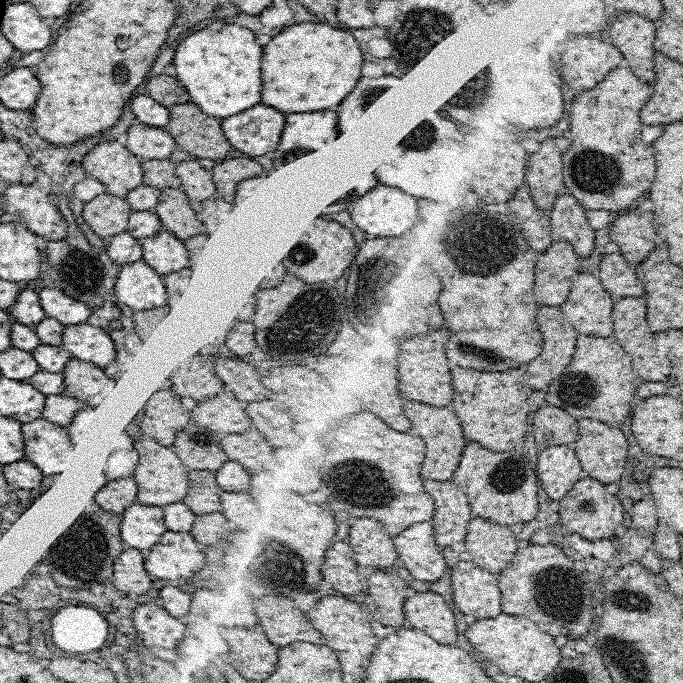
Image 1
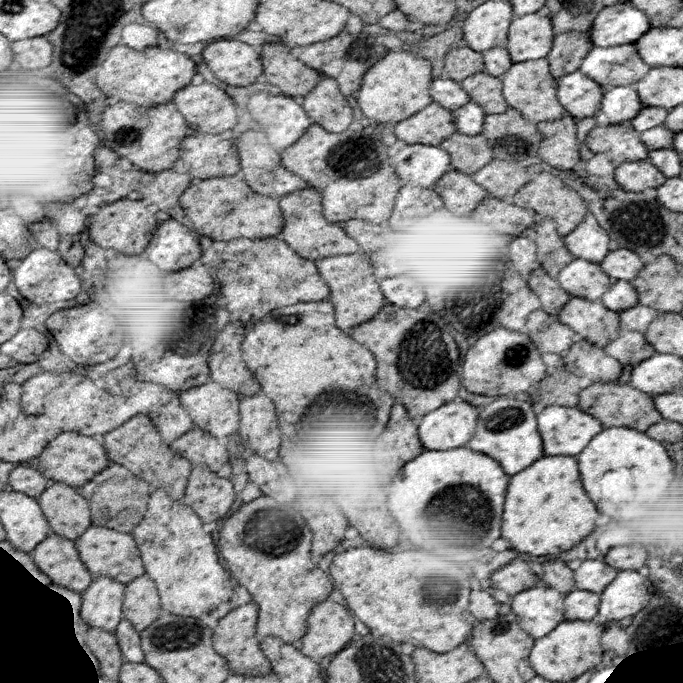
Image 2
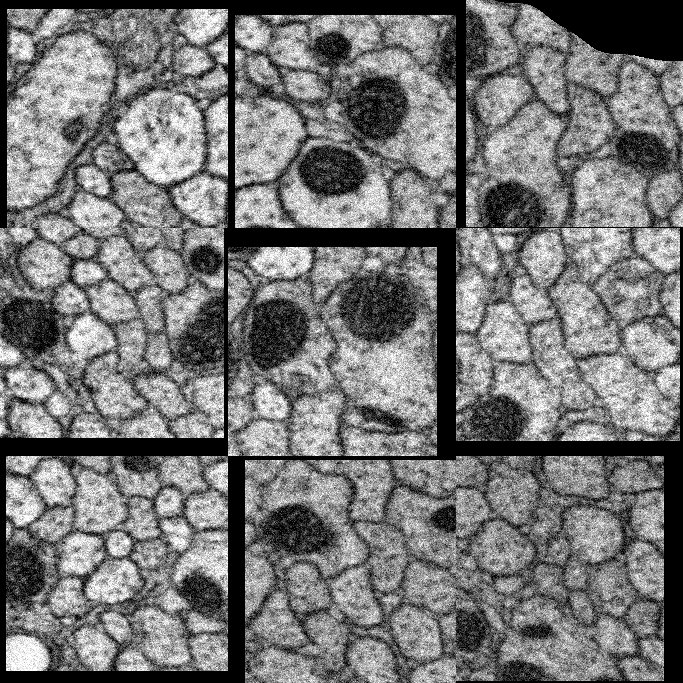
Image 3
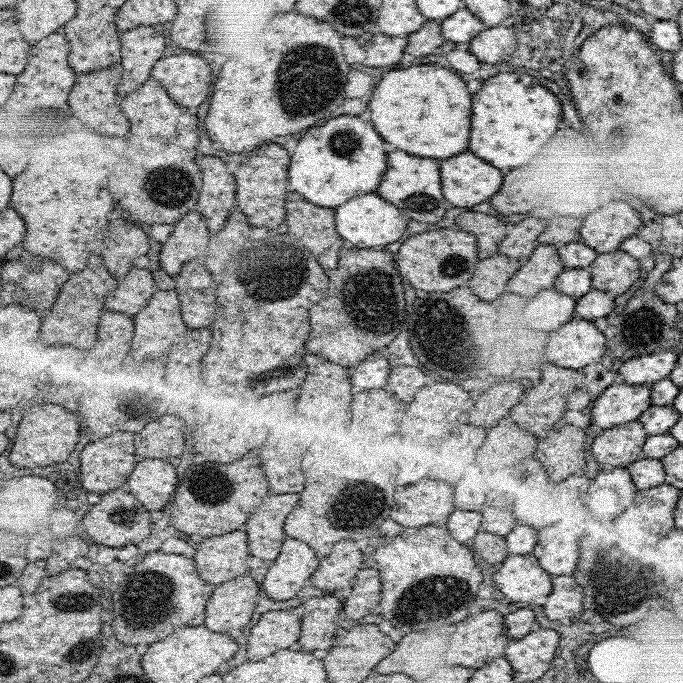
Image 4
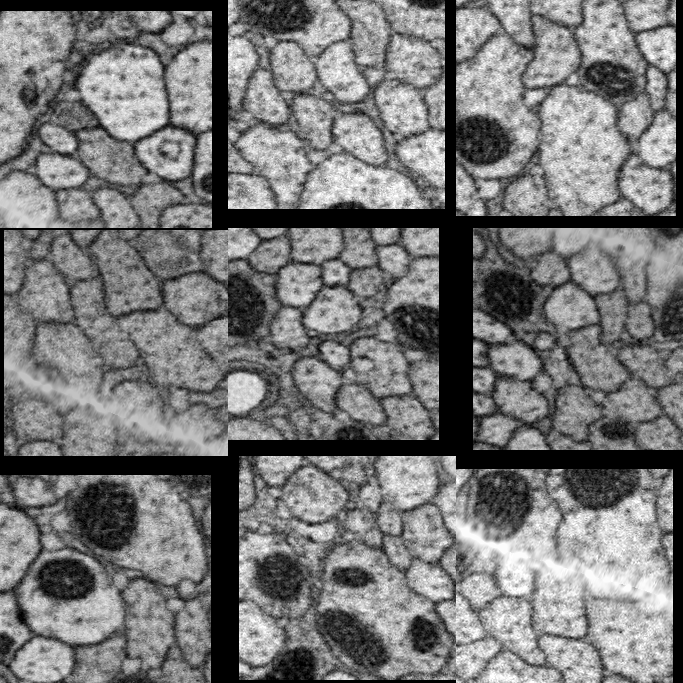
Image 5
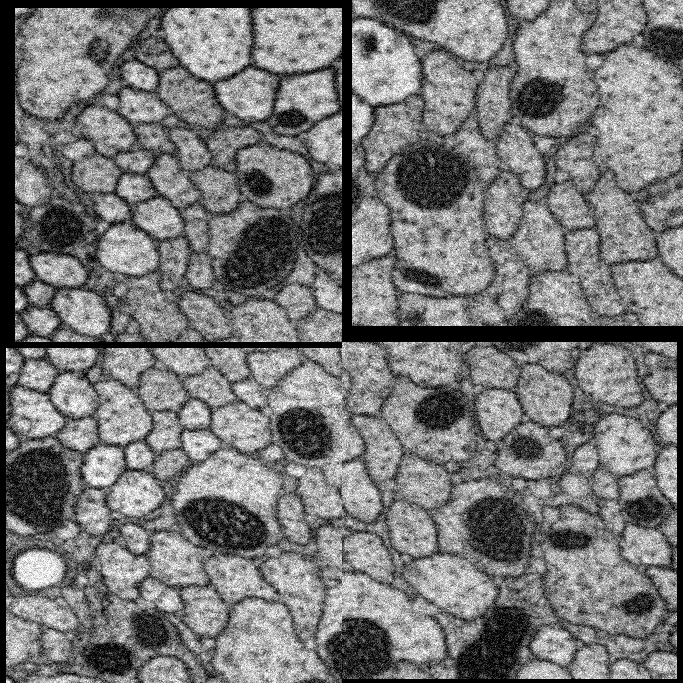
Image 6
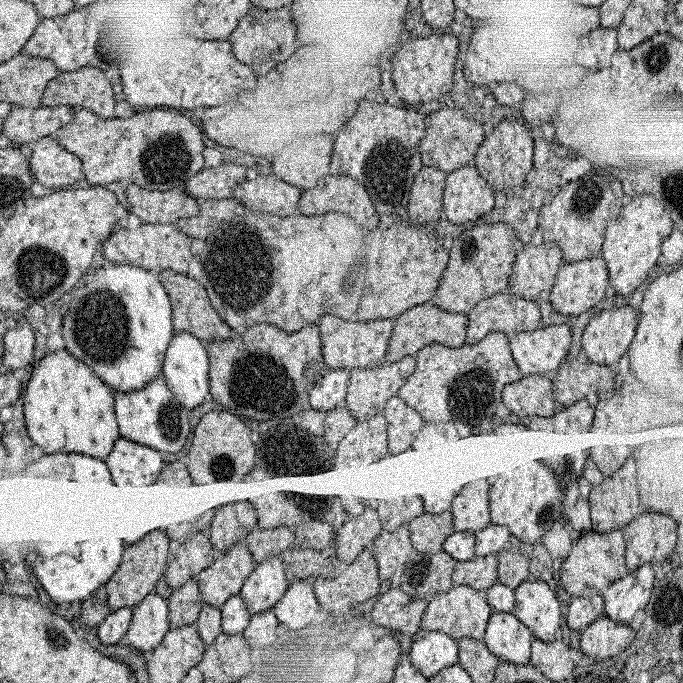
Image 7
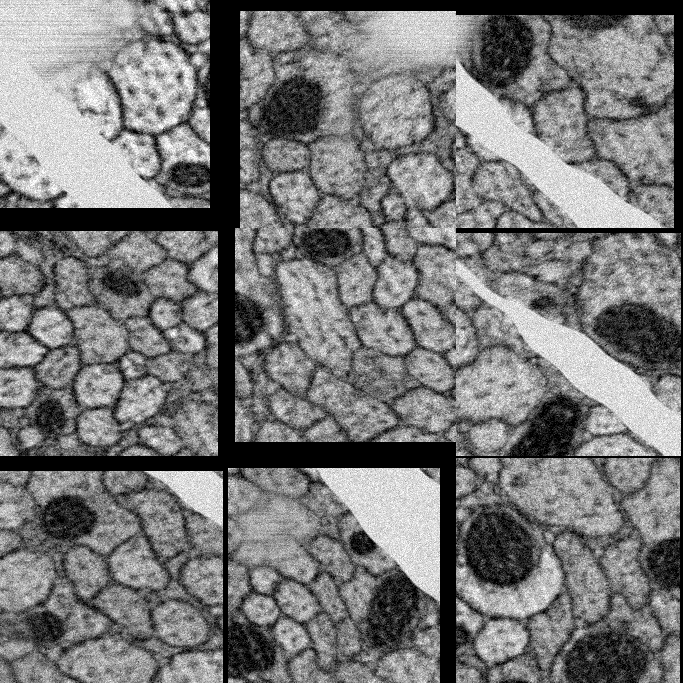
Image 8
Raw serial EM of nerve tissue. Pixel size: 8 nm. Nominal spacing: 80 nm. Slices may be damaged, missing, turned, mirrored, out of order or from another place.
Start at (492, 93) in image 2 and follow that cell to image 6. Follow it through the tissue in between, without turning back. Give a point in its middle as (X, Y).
(167, 429)

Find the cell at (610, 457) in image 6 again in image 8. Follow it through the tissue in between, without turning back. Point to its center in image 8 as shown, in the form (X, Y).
(423, 181)

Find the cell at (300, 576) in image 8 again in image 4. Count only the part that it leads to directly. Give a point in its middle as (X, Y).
(543, 264)

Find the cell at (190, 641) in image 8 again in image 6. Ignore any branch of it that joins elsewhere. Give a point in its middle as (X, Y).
(367, 553)

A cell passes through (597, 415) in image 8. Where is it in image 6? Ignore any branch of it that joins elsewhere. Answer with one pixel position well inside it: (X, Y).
(561, 647)

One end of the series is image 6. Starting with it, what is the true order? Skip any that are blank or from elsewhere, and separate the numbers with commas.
6, 4, 1, 5, 3, 7, 2, 8

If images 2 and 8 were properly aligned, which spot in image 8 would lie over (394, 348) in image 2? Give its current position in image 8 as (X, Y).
(533, 60)

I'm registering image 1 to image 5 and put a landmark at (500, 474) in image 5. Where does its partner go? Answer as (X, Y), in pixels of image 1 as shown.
(376, 260)

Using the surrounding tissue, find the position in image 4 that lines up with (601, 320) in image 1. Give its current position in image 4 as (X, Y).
(144, 338)

